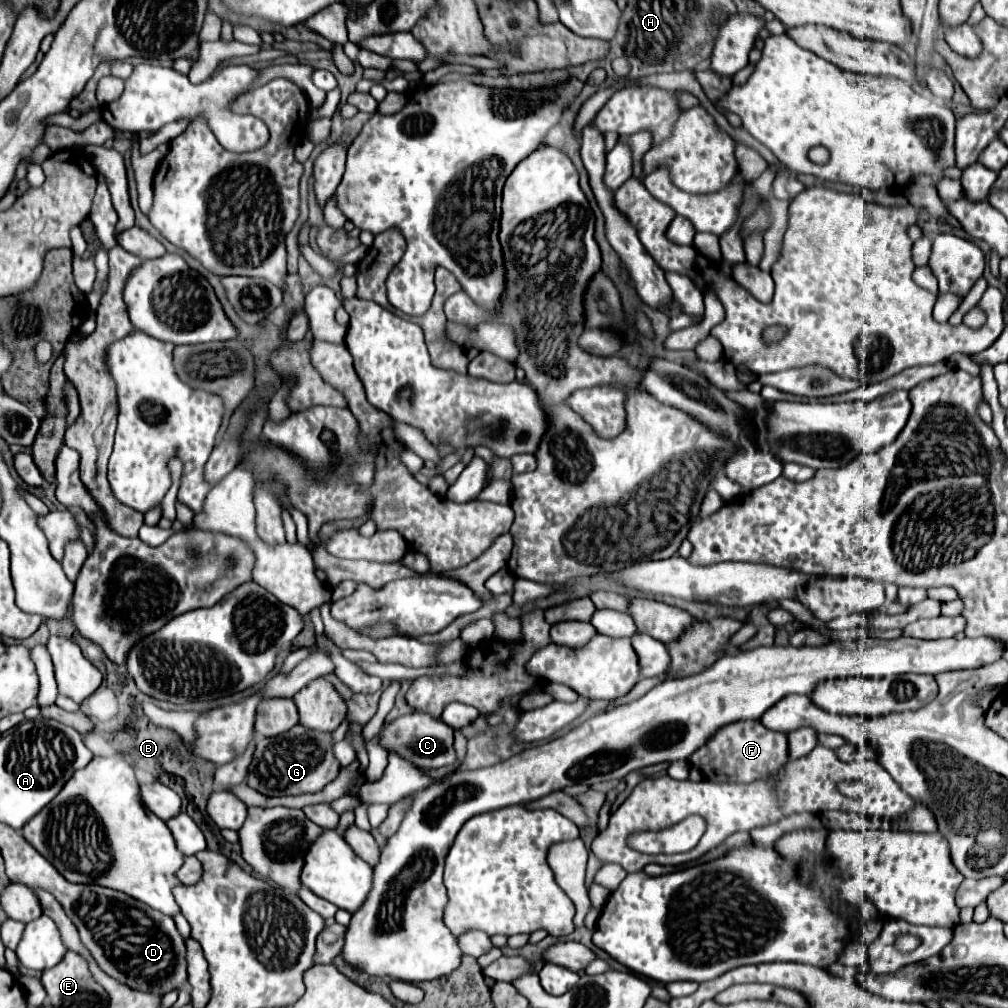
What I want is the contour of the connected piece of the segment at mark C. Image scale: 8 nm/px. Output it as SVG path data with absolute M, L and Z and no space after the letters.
M407 713L395 719L393 723L387 723L381 729L379 737L381 737L381 745L387 751L399 753L415 767L445 767L457 761L453 749L453 729L445 725L441 719L433 719L427 713Z

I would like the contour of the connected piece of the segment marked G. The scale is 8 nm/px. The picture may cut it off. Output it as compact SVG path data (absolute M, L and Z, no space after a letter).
M301 725L293 727L285 735L259 739L253 761L249 765L247 785L267 797L317 793L331 783L341 769L341 763L333 755L333 737L325 731L309 731Z

